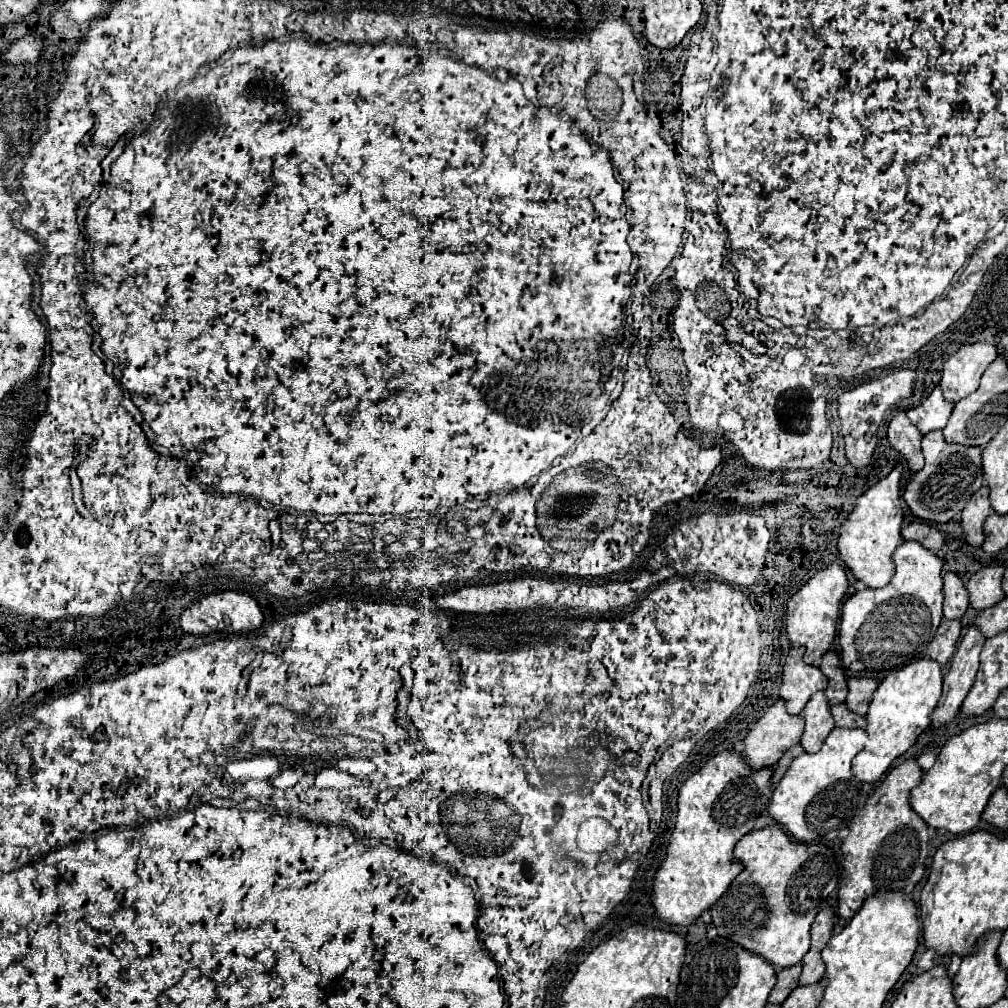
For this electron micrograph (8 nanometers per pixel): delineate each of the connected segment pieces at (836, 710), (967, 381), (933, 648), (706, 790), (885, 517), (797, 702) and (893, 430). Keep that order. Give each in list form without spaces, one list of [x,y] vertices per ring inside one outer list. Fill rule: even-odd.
[[[845,704],[831,706],[831,716],[835,720],[835,726],[839,728],[865,728],[865,722],[867,722],[865,716],[851,714],[851,710],[845,708]]]
[[[969,344],[961,346],[943,368],[943,376],[939,388],[943,390],[943,398],[951,404],[957,404],[967,394],[975,392],[979,386],[981,374],[987,366],[997,358],[997,348],[991,344]]]
[[[941,622],[937,634],[933,636],[933,640],[929,642],[929,658],[939,662],[941,666],[945,666],[953,652],[955,652],[955,644],[957,638],[961,634],[961,624],[959,622]]]
[[[725,750],[717,756],[713,756],[699,772],[695,772],[679,790],[679,814],[673,828],[673,834],[669,838],[667,856],[663,864],[659,866],[655,878],[653,878],[653,896],[651,904],[655,906],[655,914],[661,922],[673,924],[673,926],[689,926],[695,922],[703,910],[711,908],[717,898],[729,888],[729,884],[735,880],[735,876],[743,870],[737,862],[731,862],[735,844],[753,830],[755,820],[765,812],[767,802],[771,798],[771,768],[751,772],[747,770],[747,764],[743,764],[743,758],[731,750]]]
[[[897,464],[889,476],[885,476],[883,480],[873,484],[867,492],[863,492],[857,498],[853,512],[847,516],[847,520],[839,530],[839,540],[837,540],[839,558],[853,572],[853,576],[861,580],[867,588],[881,588],[891,580],[893,574],[891,554],[903,542],[901,538],[903,512],[901,512],[901,492],[899,492],[901,474],[903,474],[903,466]]]
[[[793,648],[783,666],[783,682],[779,690],[779,698],[785,700],[787,712],[801,714],[809,696],[817,690],[825,690],[825,686],[827,678],[823,678],[823,672],[803,662],[803,648]]]
[[[899,412],[899,416],[893,416],[889,422],[889,434],[887,440],[893,450],[897,450],[909,464],[909,474],[915,474],[923,468],[923,454],[921,454],[921,434],[911,426],[905,412]]]

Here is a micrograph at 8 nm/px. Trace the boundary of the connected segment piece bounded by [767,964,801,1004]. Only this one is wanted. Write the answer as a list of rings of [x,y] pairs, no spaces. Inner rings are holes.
[[[801,964],[799,966],[791,966],[791,970],[779,970],[777,972],[777,984],[773,986],[767,1002],[769,1004],[781,1004],[793,988],[797,988],[797,982],[799,982],[799,970],[801,970]]]

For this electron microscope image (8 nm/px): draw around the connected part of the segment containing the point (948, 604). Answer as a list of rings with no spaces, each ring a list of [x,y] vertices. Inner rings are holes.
[[[953,572],[943,576],[943,618],[945,620],[961,620],[965,614],[969,602],[967,602],[967,590],[961,582],[961,578]]]

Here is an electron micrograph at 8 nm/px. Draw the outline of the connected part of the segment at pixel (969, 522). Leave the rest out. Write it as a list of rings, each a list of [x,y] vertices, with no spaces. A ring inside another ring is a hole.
[[[987,486],[977,490],[971,500],[967,502],[963,514],[961,514],[961,528],[965,542],[969,546],[979,548],[983,544],[983,522],[991,512],[991,504],[987,498]]]

